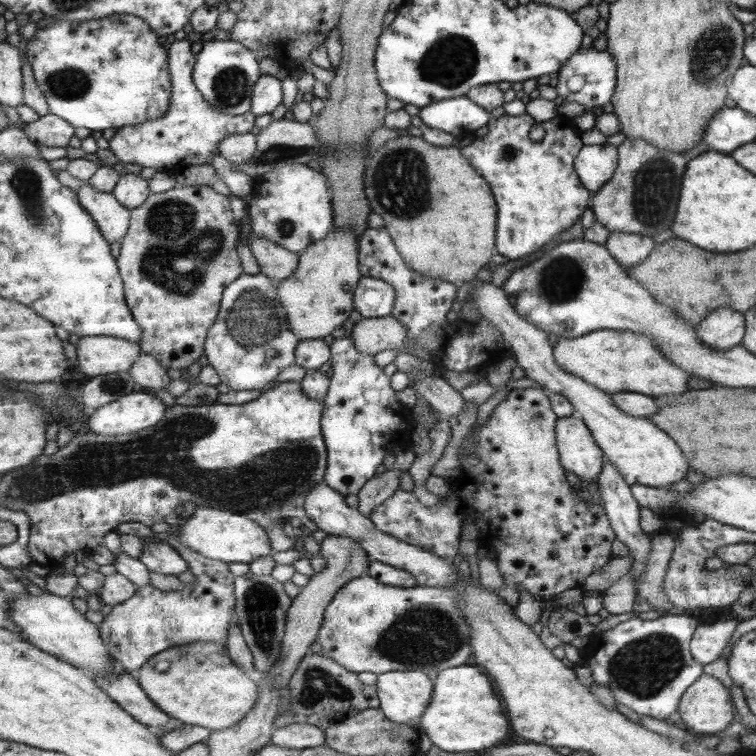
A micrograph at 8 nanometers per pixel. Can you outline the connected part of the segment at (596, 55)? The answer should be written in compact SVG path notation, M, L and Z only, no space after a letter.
M582 48L569 59L557 73L558 83L555 86L557 96L562 96L565 102L578 102L582 104L586 111L581 116L575 117L578 122L578 128L582 131L588 131L595 128L596 114L593 113L594 106L602 107L604 104L612 101L613 94L617 88L617 62L607 50L596 50L591 48Z

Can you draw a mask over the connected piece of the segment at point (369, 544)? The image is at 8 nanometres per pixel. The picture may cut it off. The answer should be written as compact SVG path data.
M325 483L314 485L314 489L305 495L304 519L309 526L328 535L343 536L356 540L372 561L389 563L390 566L407 570L418 580L418 586L447 587L458 577L458 569L451 560L426 551L418 546L406 544L376 528L367 516L345 502L345 496Z

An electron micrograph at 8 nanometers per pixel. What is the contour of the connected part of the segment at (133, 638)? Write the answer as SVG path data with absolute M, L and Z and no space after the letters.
M173 535L166 543L185 558L195 576L194 581L182 583L182 587L174 591L160 590L150 584L137 587L133 598L115 605L98 625L117 665L133 675L162 650L192 642L220 642L226 647L229 640L229 628L237 607L237 576L228 569L227 562L206 558L198 551L179 544Z

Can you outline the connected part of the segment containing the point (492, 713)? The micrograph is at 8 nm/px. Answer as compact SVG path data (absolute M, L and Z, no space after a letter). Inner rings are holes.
M470 663L441 670L434 683L433 700L420 724L432 745L446 752L470 752L504 740L508 734L508 720L492 690L490 676L480 667Z

